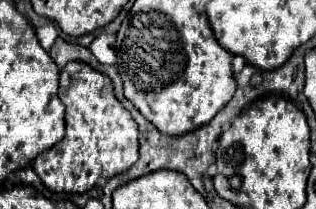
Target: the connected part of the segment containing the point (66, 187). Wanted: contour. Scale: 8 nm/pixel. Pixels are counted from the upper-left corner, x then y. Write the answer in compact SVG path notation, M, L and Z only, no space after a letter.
M69 61L59 79L59 99L65 105L65 137L33 161L33 171L55 193L85 193L99 177L127 171L139 159L137 125L119 103L107 75L81 61Z

